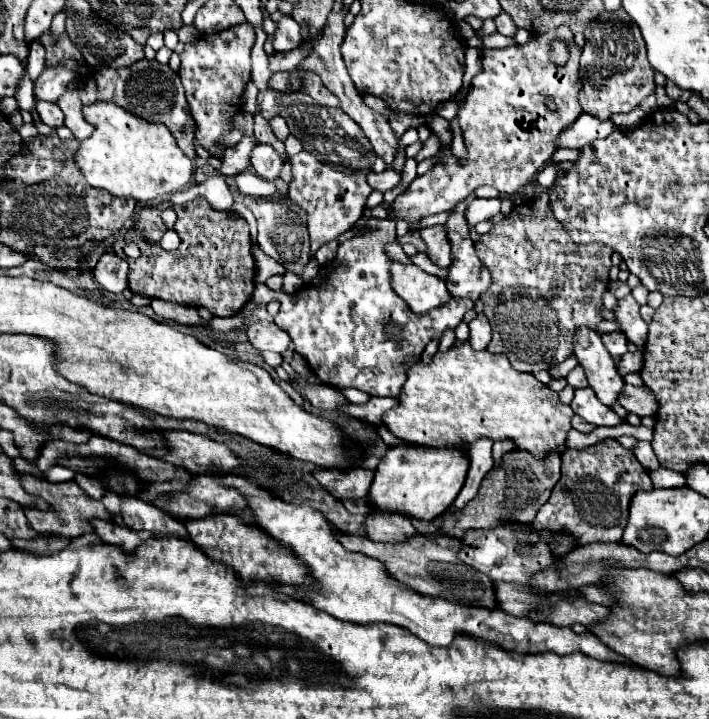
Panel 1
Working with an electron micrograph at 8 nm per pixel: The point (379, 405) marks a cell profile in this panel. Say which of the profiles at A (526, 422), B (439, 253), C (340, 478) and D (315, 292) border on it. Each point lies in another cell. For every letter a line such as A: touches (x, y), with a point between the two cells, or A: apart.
A: touches (389, 409)
B: apart
C: apart
D: touches (383, 396)

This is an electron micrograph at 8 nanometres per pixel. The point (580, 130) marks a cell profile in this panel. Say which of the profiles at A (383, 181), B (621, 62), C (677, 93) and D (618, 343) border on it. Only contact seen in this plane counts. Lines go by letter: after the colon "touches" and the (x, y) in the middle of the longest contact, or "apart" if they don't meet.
A: apart
B: touches (595, 116)
C: apart
D: apart

